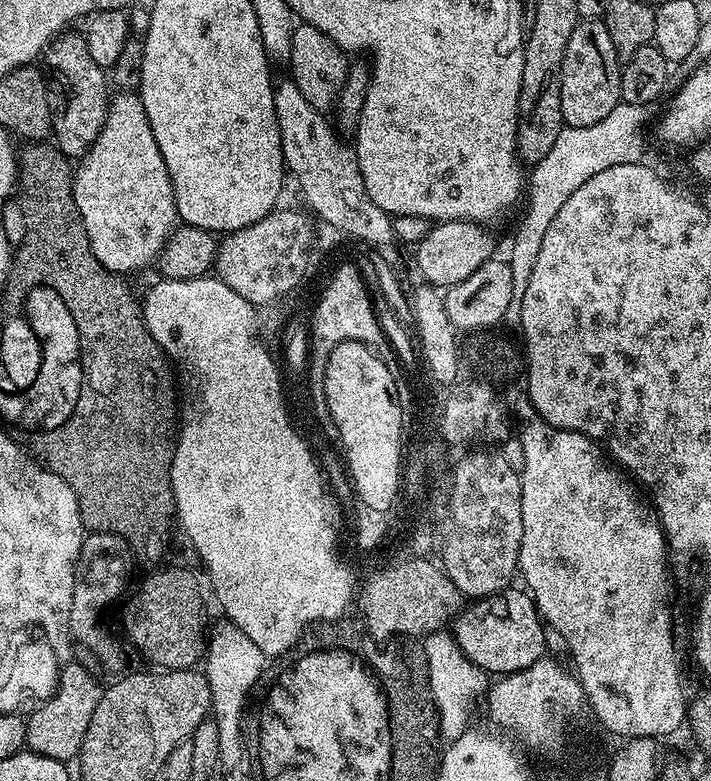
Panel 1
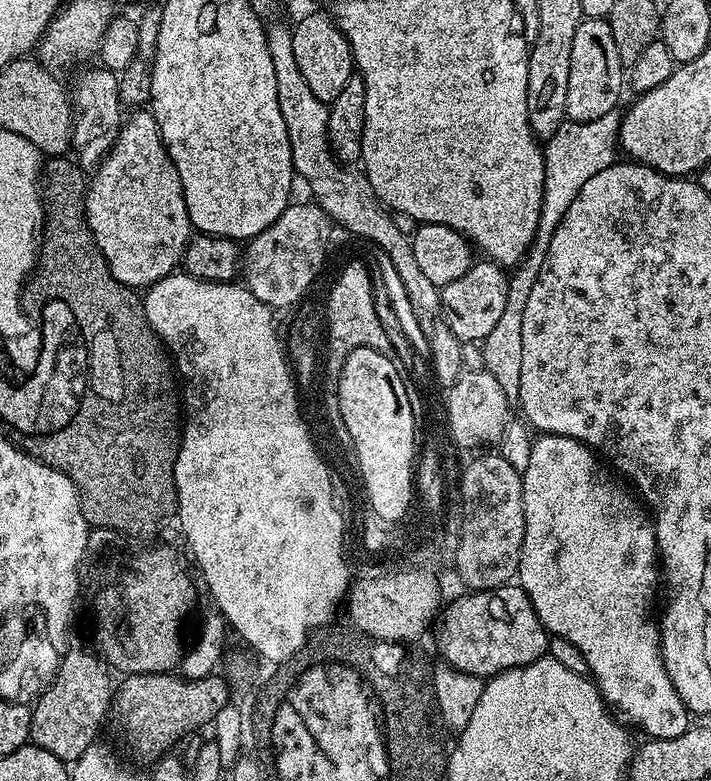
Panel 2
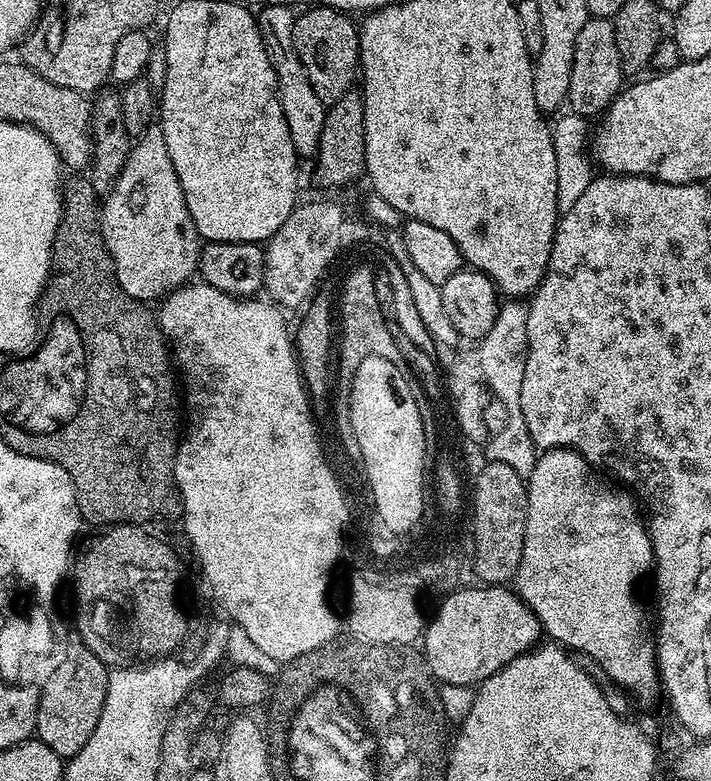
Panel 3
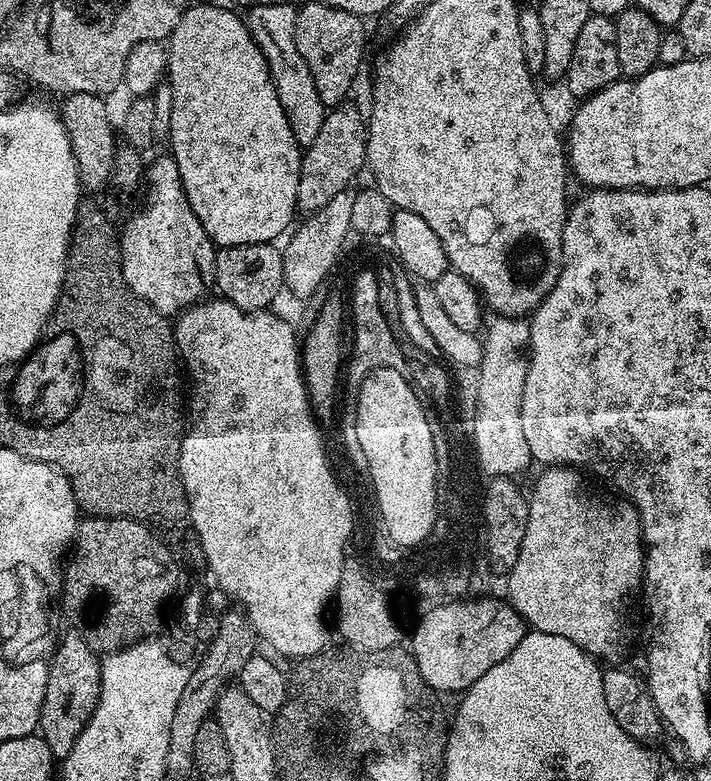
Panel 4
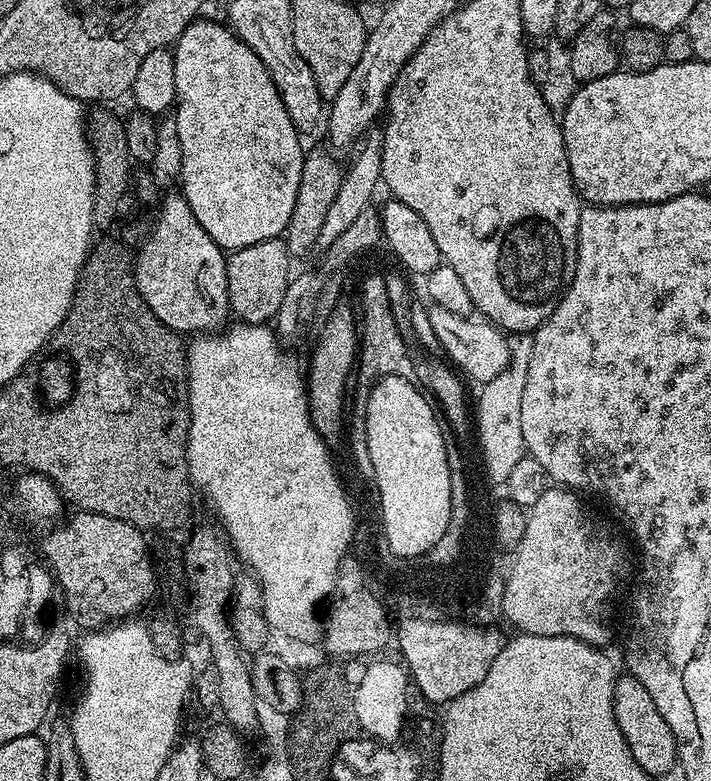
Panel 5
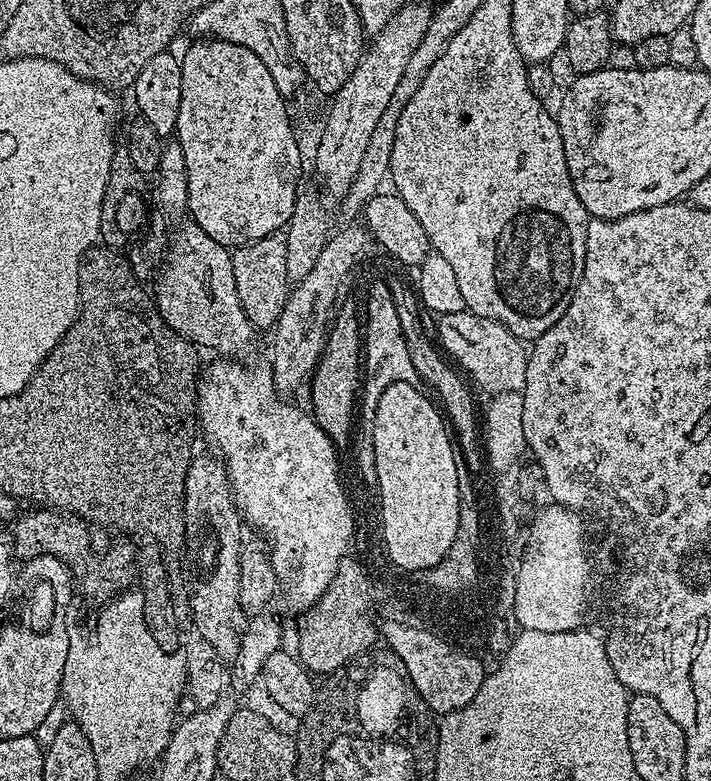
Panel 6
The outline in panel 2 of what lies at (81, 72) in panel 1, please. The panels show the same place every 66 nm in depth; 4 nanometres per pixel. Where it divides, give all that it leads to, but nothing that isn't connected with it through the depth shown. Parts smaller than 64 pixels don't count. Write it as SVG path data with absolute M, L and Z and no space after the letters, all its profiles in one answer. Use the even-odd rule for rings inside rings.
M95 66L80 76L74 88L72 118L72 147L75 159L82 166L98 166L114 146L122 127L122 105L118 94L117 73L103 66Z

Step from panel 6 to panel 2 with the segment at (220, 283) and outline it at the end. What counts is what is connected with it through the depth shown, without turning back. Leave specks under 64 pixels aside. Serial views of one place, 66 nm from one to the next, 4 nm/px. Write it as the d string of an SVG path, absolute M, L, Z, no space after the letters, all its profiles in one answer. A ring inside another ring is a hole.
M136 110L123 121L118 138L100 164L104 168L92 188L88 209L97 240L104 248L105 256L120 282L133 290L147 290L162 278L172 275L181 267L188 241L194 235L190 214L186 210L186 198L182 194L182 182L174 162L168 157L162 134L151 111Z

